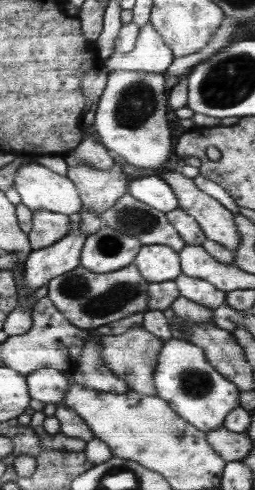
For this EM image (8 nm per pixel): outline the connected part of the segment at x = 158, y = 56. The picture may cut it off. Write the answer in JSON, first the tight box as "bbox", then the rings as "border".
{"bbox":[106,23,174,73],"border":[[[149,23],[147,26],[142,27],[136,49],[130,53],[117,51],[107,61],[106,66],[109,67],[111,71],[134,70],[150,73],[163,73],[168,70],[174,57],[172,50],[164,43],[163,37],[154,29],[154,26]]]}

